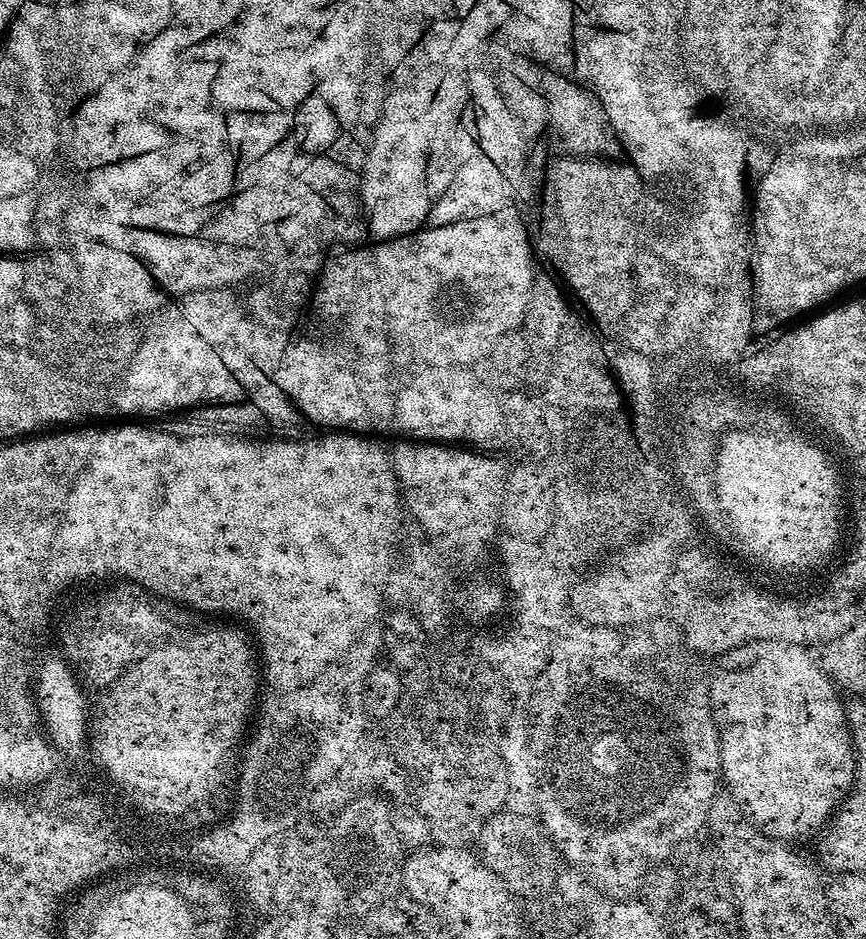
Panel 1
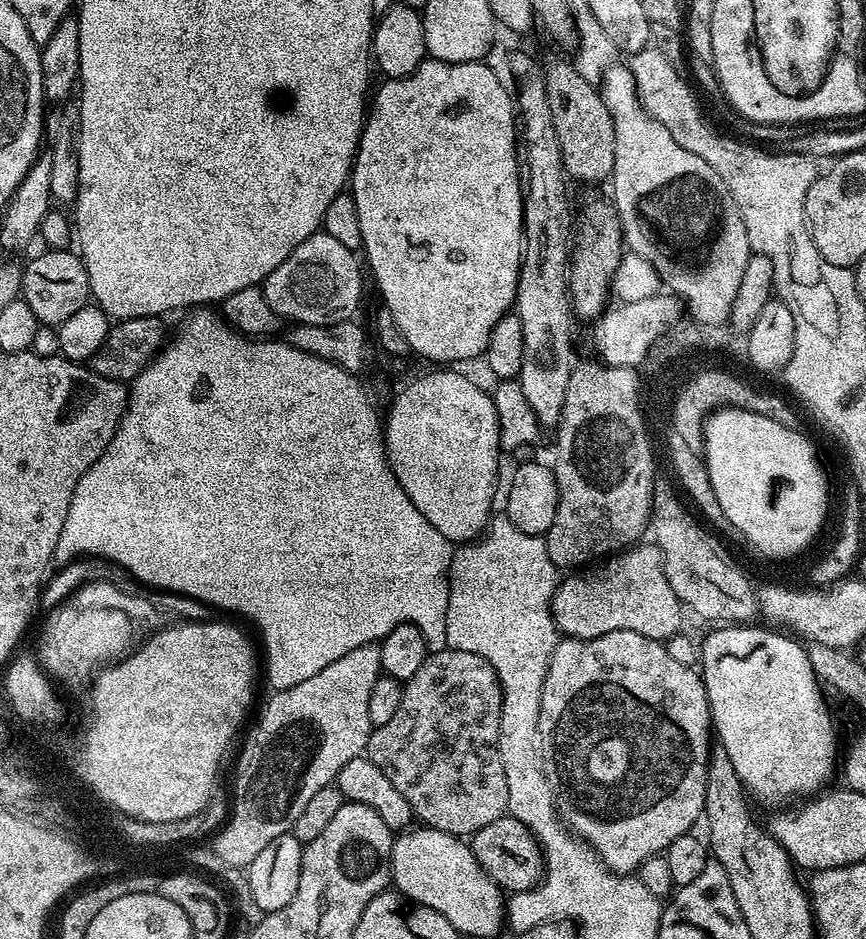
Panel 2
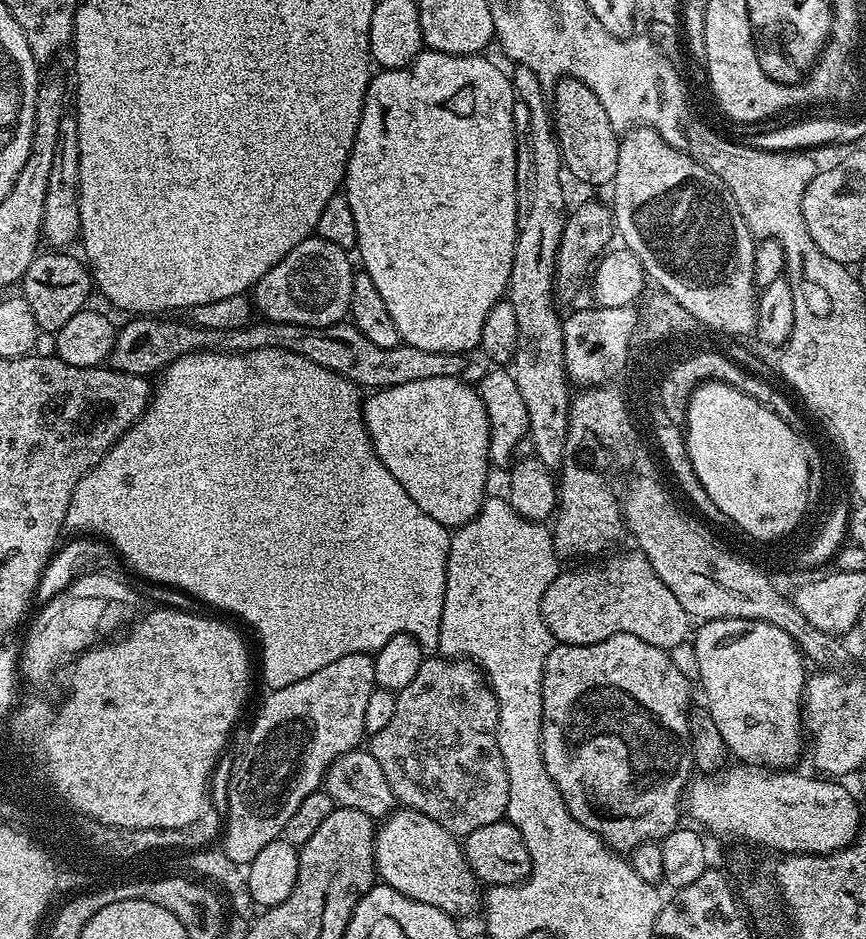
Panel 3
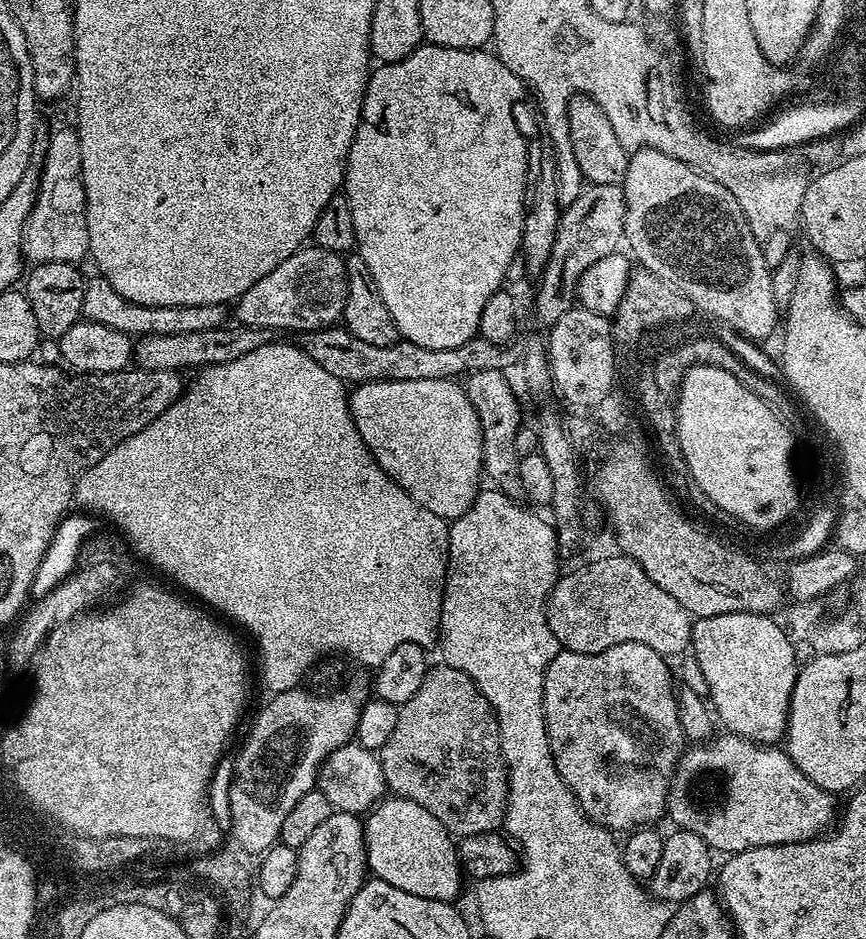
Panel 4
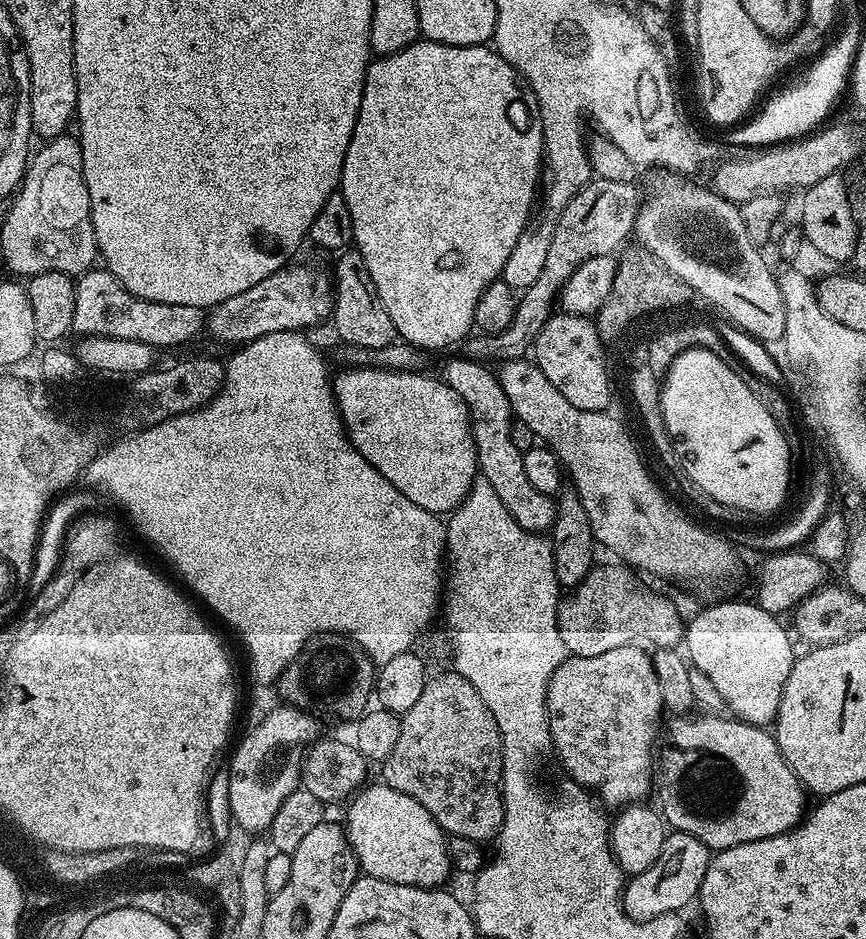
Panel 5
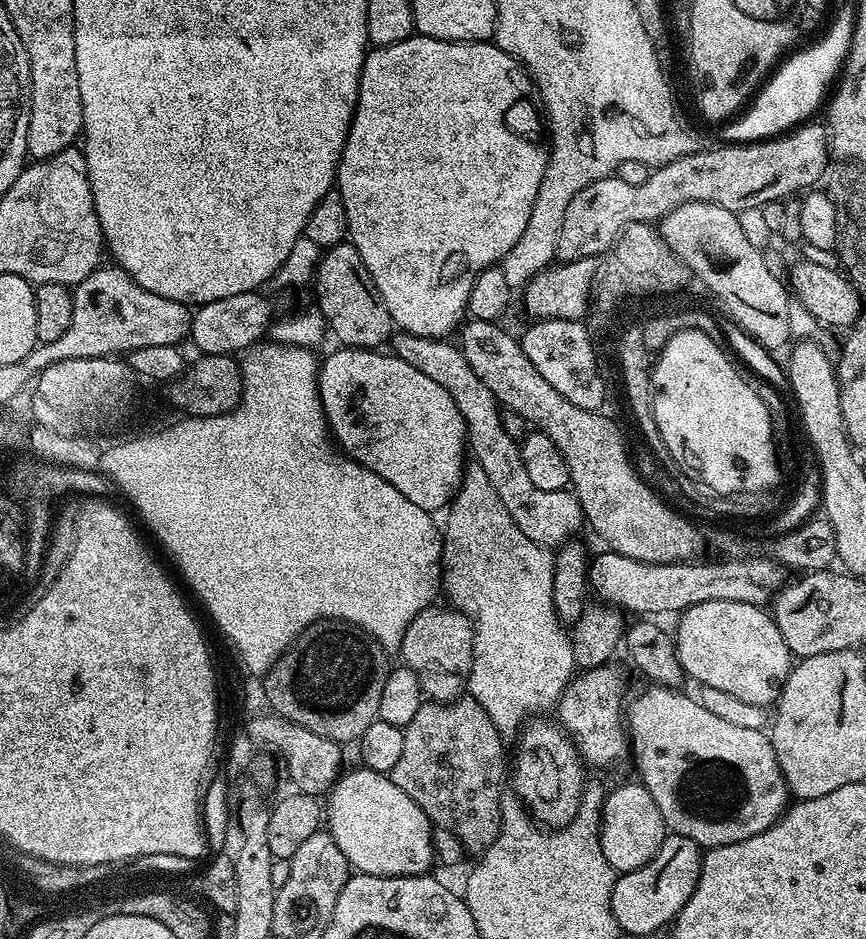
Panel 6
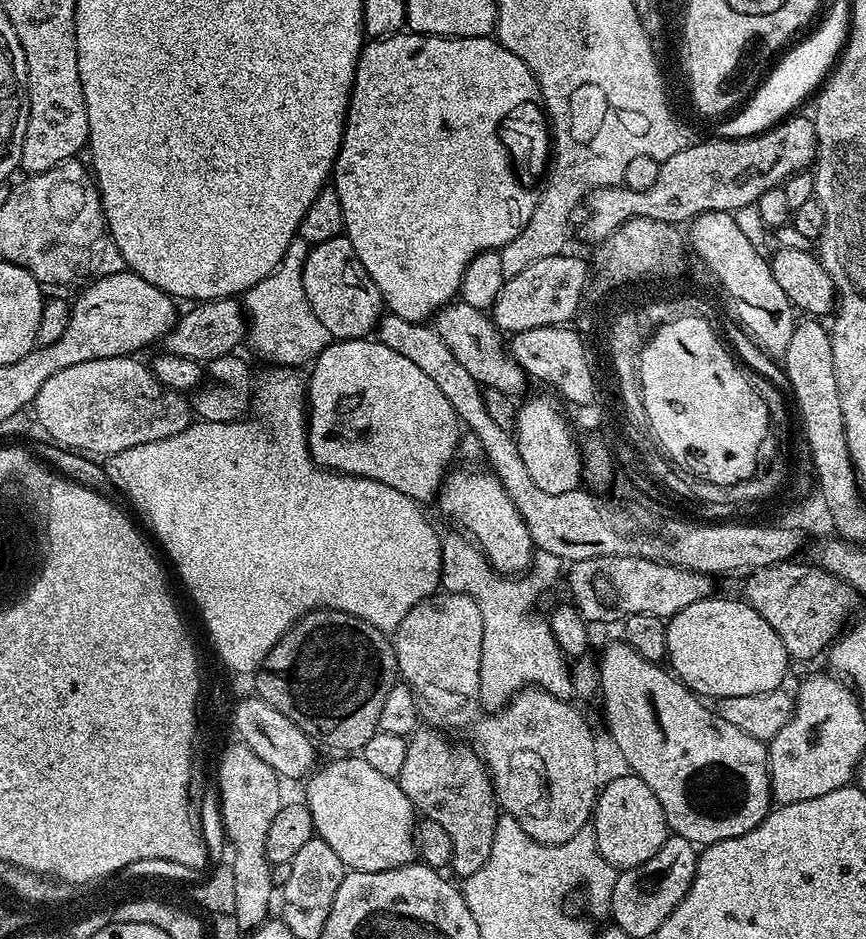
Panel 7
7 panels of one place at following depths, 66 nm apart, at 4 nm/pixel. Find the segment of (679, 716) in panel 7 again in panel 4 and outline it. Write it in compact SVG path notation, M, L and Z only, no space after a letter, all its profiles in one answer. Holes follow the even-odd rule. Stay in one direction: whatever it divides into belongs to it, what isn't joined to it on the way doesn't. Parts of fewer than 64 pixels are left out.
M735 734L723 735L689 747L672 773L666 812L669 817L672 815L677 829L698 834L698 838L717 853L735 854L758 846L815 840L833 827L838 816L837 797L814 786L814 782L794 766L783 747L755 744Z

